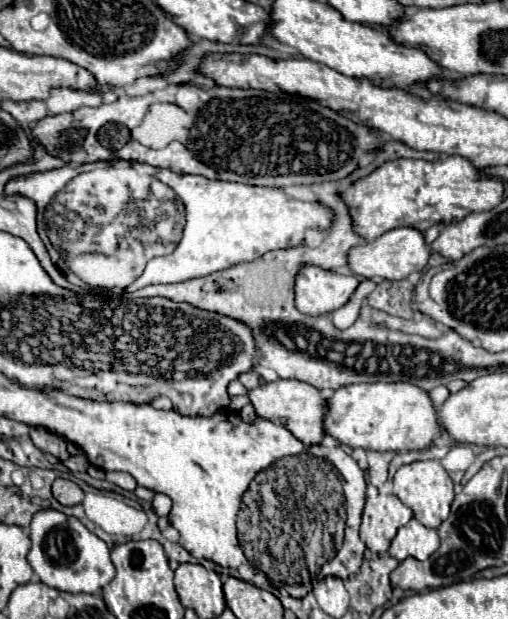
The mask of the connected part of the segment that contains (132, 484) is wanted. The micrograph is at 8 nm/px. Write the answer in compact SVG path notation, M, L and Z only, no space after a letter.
M106 473L106 479L110 481L110 483L116 483L118 487L122 487L122 489L126 489L126 491L134 491L136 489L136 481L132 479L132 475L128 475L128 473Z

